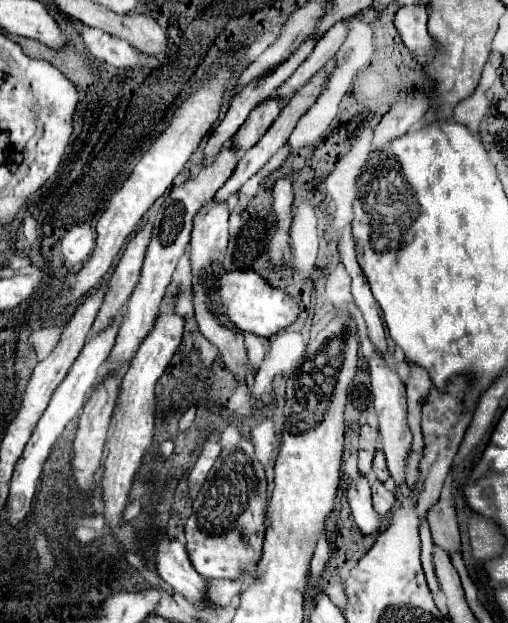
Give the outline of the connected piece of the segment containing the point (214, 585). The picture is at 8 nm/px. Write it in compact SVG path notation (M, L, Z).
M208 580L208 584L210 584L210 590L208 590L206 598L214 604L220 604L220 606L228 606L234 600L234 596L238 596L242 590L242 582Z

